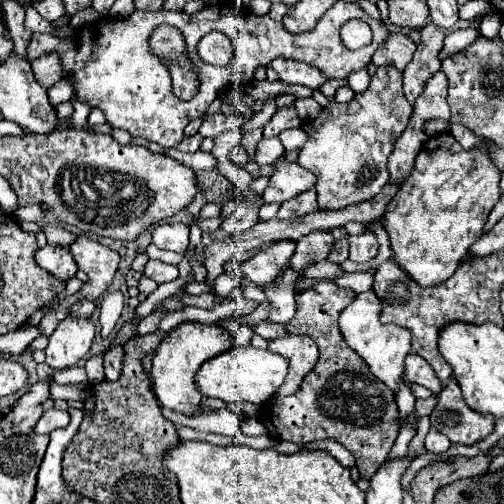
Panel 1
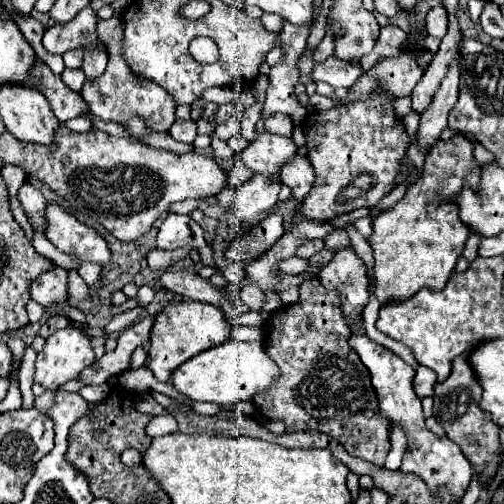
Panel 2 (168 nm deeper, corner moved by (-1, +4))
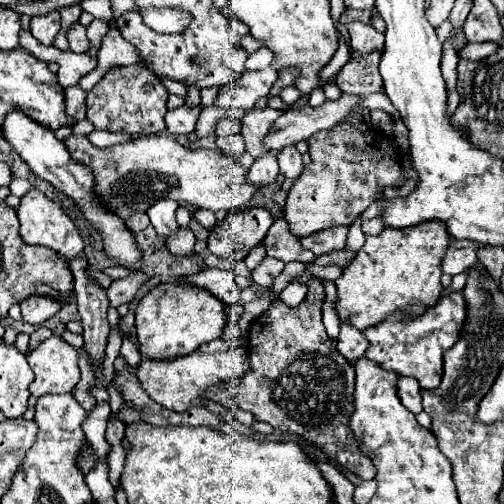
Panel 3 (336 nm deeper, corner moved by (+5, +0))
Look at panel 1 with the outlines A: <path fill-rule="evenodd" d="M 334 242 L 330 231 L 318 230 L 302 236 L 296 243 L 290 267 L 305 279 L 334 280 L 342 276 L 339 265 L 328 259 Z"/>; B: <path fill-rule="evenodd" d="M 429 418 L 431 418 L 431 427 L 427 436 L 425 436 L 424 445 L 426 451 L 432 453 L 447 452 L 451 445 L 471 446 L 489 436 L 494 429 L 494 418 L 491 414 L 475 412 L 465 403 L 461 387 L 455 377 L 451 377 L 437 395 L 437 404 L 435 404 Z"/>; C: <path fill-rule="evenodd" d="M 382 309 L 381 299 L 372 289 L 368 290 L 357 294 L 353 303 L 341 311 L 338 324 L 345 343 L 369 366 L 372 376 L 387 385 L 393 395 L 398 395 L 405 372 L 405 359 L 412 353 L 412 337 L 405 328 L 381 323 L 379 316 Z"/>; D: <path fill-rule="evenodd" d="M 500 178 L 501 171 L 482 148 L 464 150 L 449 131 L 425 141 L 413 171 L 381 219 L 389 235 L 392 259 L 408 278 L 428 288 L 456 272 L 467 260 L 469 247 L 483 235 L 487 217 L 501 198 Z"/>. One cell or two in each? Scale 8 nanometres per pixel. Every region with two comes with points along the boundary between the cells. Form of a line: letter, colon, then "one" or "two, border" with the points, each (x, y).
A: two, border (327, 259), (311, 262), (300, 275)
B: two, border (431, 426), (440, 431), (452, 444)
C: one
D: one

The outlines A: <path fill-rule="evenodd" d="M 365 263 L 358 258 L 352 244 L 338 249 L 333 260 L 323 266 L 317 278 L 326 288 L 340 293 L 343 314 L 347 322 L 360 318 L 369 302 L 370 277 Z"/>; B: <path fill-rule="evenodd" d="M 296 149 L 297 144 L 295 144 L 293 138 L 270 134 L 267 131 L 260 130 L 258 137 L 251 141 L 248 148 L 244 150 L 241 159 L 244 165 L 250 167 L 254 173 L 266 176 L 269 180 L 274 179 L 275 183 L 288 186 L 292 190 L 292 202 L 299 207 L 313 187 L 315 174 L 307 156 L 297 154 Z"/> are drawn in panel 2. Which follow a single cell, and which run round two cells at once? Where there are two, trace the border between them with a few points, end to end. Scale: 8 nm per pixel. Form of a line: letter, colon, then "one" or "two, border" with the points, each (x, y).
A: one
B: two, border (296, 153), (284, 167), (283, 173), (280, 176), (281, 183)

